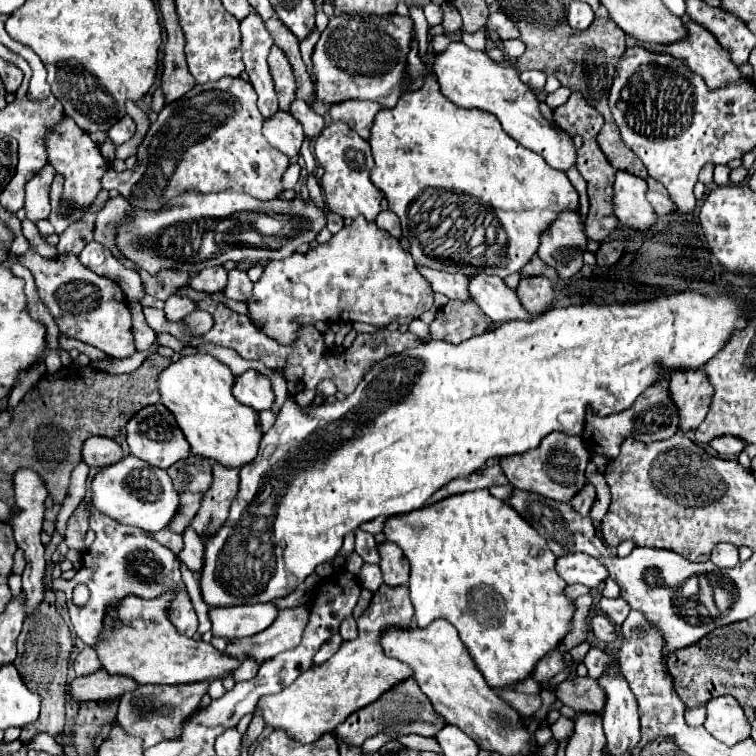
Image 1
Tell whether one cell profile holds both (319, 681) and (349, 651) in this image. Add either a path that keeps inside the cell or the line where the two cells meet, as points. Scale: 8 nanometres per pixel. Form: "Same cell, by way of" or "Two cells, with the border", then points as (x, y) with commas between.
Same cell, by way of (323, 683), (332, 668)

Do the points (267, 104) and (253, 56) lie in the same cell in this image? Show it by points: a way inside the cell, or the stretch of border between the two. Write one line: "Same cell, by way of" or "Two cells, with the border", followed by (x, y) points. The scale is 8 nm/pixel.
Same cell, by way of (269, 102), (260, 56)

